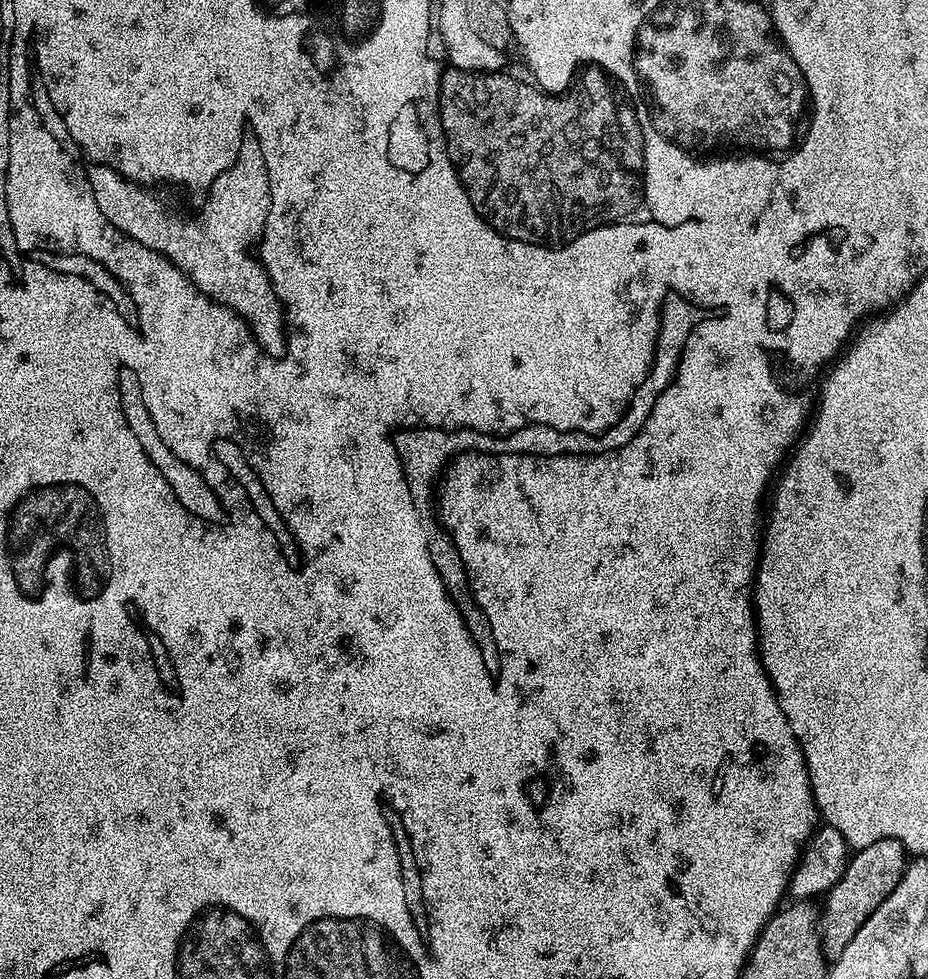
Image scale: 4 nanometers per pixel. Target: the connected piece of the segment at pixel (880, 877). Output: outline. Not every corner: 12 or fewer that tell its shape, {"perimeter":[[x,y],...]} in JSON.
{"perimeter":[[896,840],[851,853],[818,912],[835,962],[898,886],[909,853]]}

